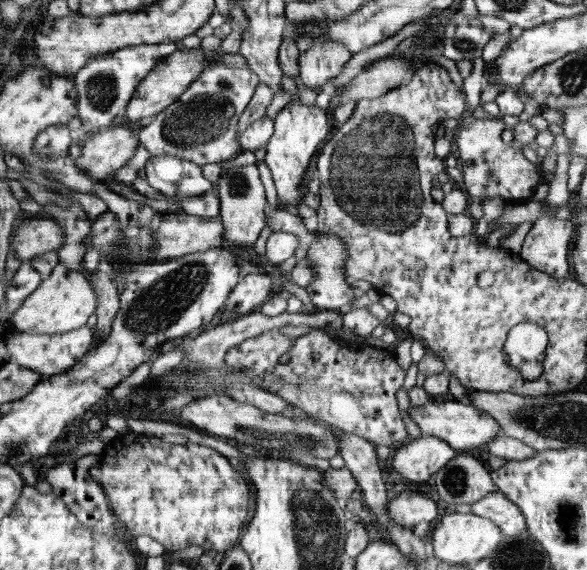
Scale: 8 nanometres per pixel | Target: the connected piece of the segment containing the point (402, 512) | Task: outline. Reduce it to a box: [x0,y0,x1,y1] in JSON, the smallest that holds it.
[387,491,437,529]

